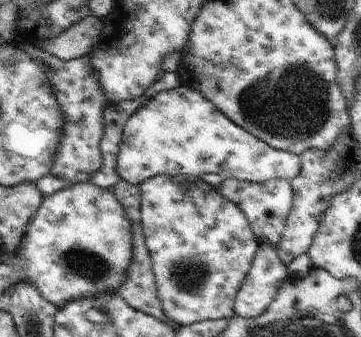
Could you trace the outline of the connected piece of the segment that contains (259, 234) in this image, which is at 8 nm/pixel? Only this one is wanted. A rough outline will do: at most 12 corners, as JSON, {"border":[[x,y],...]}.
{"border":[[225,179],[219,192],[258,243],[281,240],[292,207],[287,179]]}

